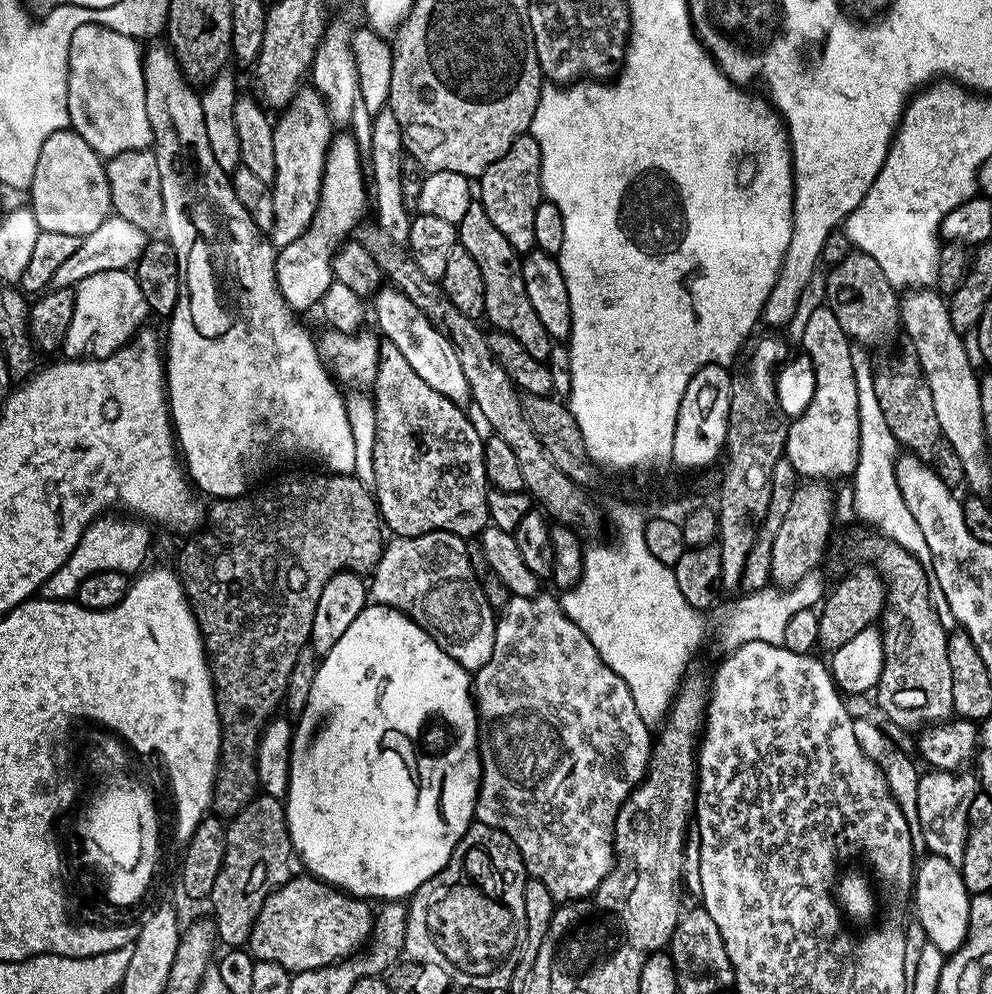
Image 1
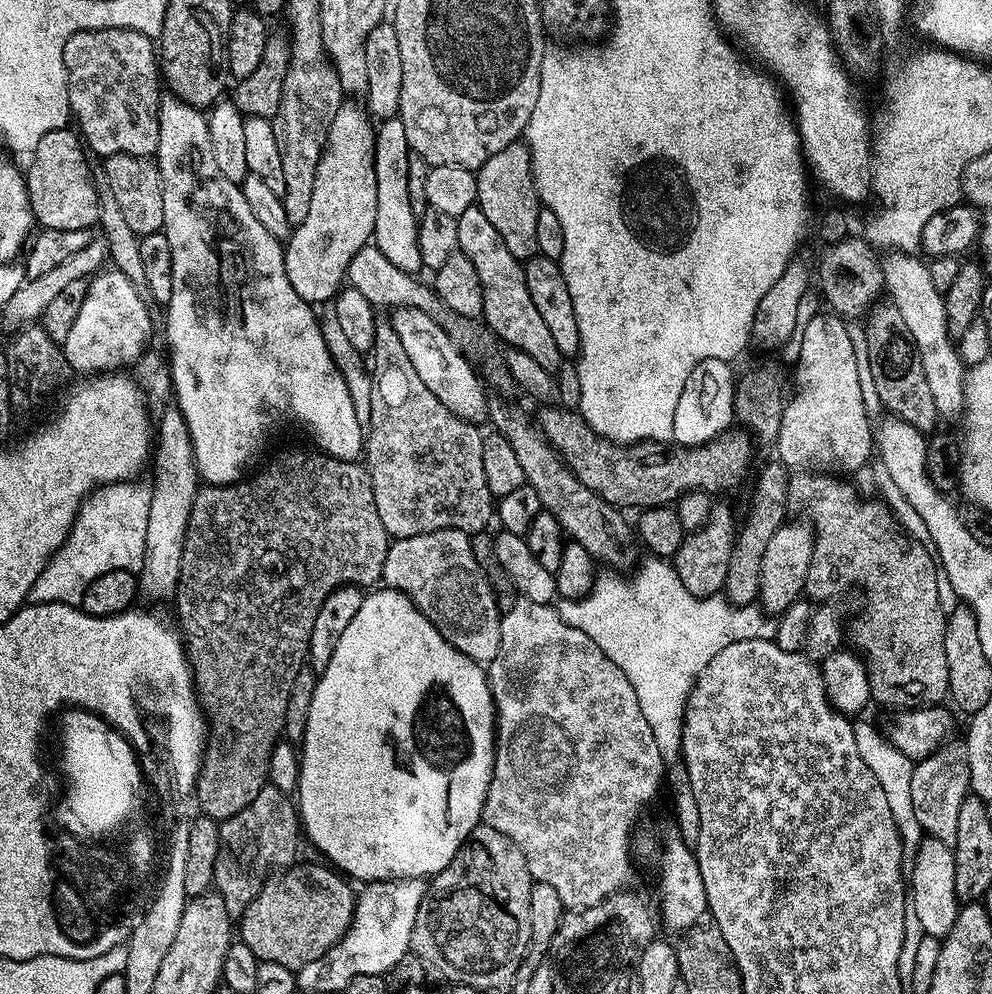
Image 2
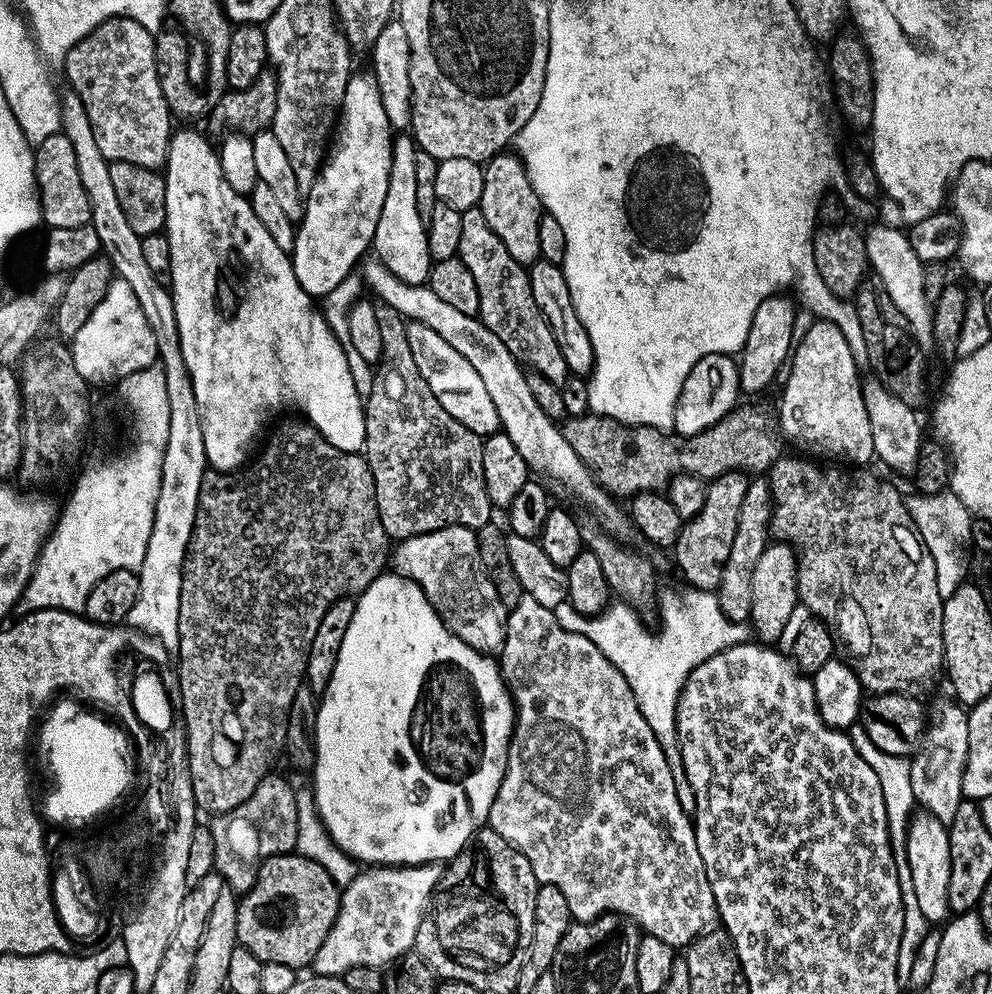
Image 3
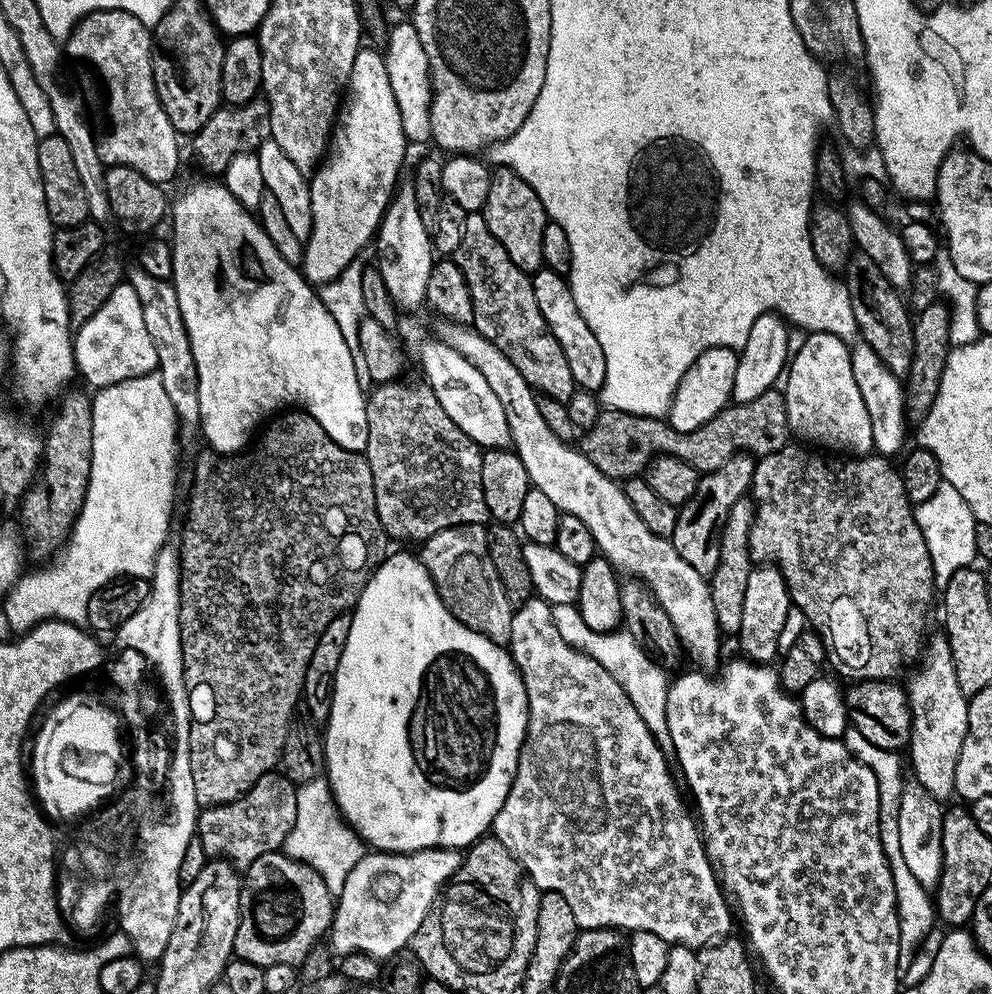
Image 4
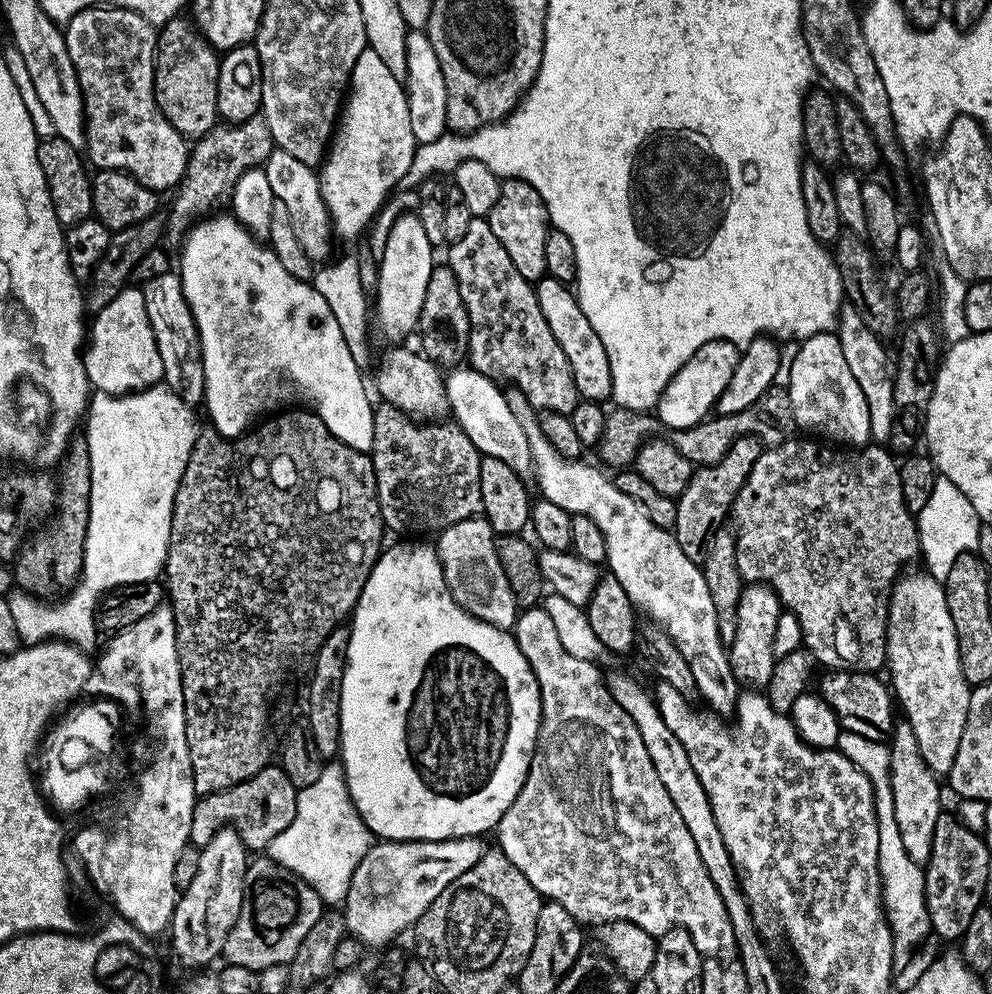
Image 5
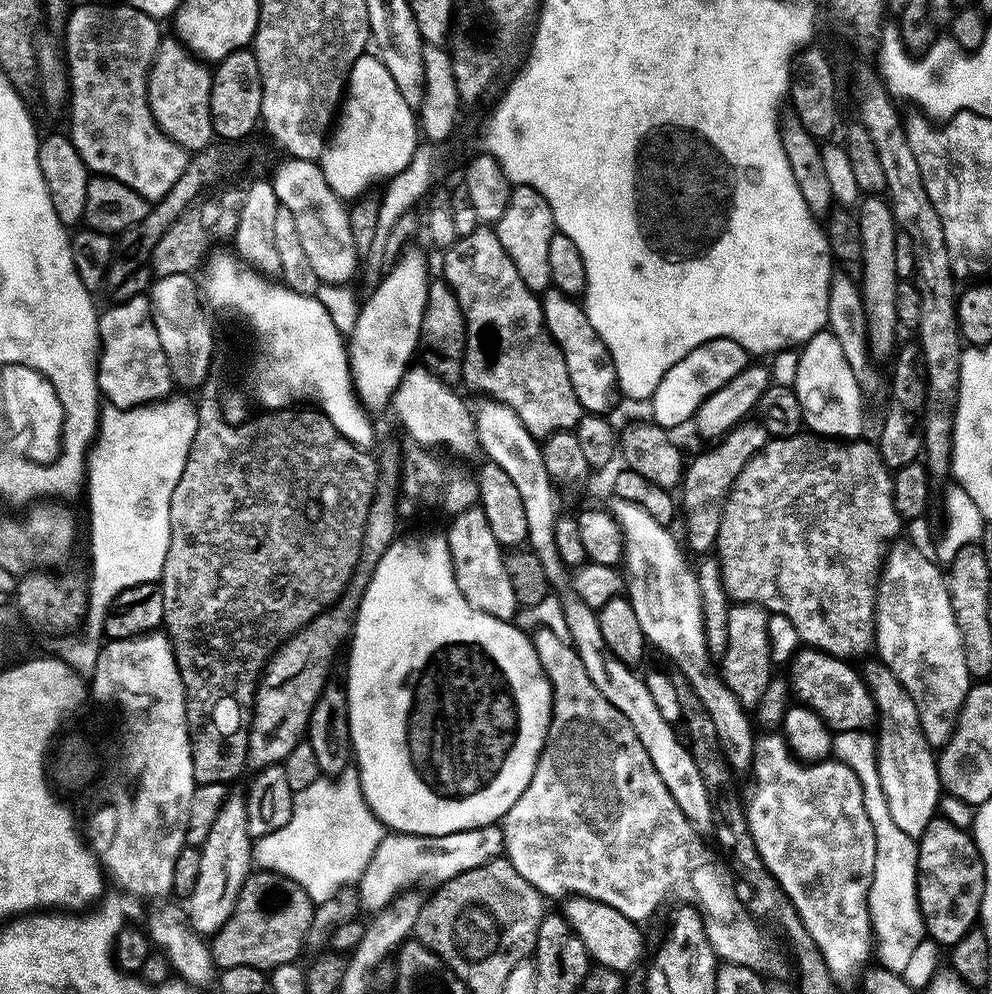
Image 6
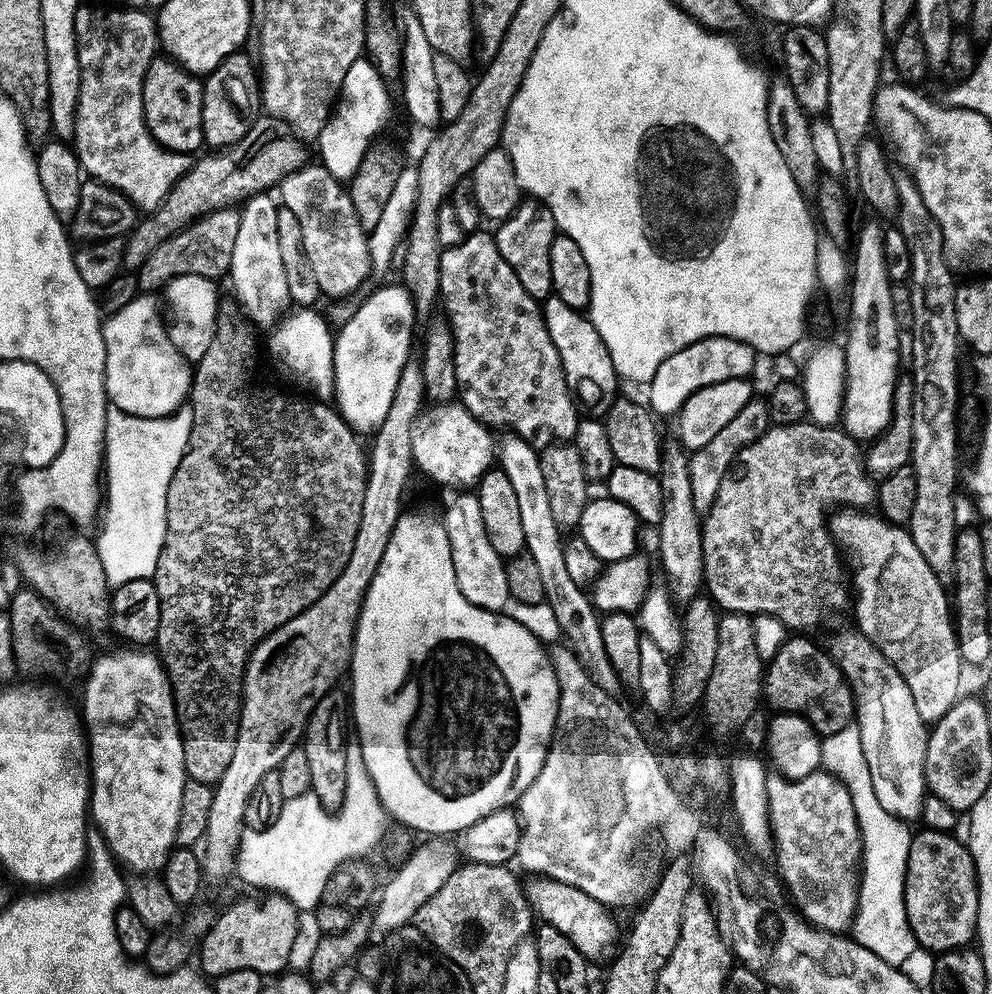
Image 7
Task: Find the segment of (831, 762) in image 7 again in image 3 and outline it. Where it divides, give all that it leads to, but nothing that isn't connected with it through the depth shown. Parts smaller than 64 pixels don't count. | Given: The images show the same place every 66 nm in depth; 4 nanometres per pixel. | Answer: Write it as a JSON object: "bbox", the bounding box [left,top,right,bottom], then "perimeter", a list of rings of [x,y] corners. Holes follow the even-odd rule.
{"bbox":[850,726,930,978],"perimeter":[[[856,726],[851,729],[850,735],[858,754],[878,774],[878,783],[882,785],[882,798],[886,802],[886,822],[888,823],[888,837],[890,846],[894,854],[894,862],[898,866],[898,882],[900,883],[900,893],[902,894],[902,906],[904,907],[904,921],[902,922],[902,938],[900,939],[900,953],[898,954],[898,972],[901,977],[907,978],[912,969],[914,958],[921,951],[920,947],[924,944],[924,939],[928,936],[930,925],[926,914],[922,914],[922,909],[918,907],[918,898],[914,895],[914,882],[910,882],[910,866],[906,862],[906,834],[908,833],[908,822],[914,815],[914,809],[917,807],[914,798],[914,786],[910,786],[910,766],[911,759],[894,754],[886,754],[870,742],[870,734],[862,726]]]}

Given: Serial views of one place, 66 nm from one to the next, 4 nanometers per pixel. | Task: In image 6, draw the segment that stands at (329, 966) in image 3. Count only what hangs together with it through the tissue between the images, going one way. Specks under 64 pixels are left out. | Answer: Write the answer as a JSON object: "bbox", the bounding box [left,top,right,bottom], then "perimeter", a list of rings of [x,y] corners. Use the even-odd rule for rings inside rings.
{"bbox":[360,824,504,914],"perimeter":[[[496,824],[462,830],[445,836],[415,836],[389,831],[374,850],[374,856],[360,876],[360,904],[375,914],[387,908],[397,896],[415,889],[415,884],[439,886],[466,870],[474,870],[497,859],[504,852],[504,830]]]}

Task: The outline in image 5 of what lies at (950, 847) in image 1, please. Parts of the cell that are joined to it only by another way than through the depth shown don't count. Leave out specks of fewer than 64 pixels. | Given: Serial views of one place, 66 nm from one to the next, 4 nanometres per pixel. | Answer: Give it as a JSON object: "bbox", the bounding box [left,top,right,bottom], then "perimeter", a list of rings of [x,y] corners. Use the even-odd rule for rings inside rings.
{"bbox":[886,570,972,778],"perimeter":[[[924,570],[911,572],[901,575],[896,581],[894,602],[888,605],[886,668],[887,671],[892,671],[890,688],[898,701],[899,711],[914,730],[914,738],[918,738],[918,750],[922,750],[922,762],[930,766],[930,770],[937,778],[944,778],[947,777],[950,766],[954,766],[954,754],[958,754],[958,746],[962,742],[962,730],[966,730],[972,688],[962,674],[958,634],[954,630],[954,618],[950,618],[950,606],[946,602],[943,583],[936,581]]]}

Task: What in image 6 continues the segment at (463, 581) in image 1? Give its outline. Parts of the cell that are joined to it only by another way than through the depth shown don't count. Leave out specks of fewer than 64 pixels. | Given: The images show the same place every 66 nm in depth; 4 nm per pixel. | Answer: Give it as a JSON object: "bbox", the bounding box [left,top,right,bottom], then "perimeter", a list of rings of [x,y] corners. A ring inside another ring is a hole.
{"bbox":[446,506,518,620],"perimeter":[[[473,506],[453,515],[450,522],[452,525],[446,529],[446,535],[458,590],[466,602],[470,602],[470,606],[499,620],[512,620],[517,615],[518,605],[514,589],[510,586],[510,578],[506,578],[502,546],[491,533],[486,514],[479,506]]]}

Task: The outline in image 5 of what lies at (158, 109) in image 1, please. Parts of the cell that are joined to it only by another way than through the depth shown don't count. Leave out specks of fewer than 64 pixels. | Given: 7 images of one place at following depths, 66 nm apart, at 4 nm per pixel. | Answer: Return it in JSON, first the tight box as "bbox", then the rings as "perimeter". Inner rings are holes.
{"bbox":[178,214,374,453],"perimeter":[[[212,214],[207,218],[201,218],[188,229],[188,234],[184,238],[184,243],[179,249],[180,255],[180,273],[178,279],[180,281],[180,289],[186,298],[186,302],[190,306],[190,314],[196,323],[196,329],[200,335],[200,357],[202,358],[202,366],[204,367],[204,399],[203,407],[208,407],[208,416],[212,419],[211,427],[220,436],[235,438],[244,435],[249,428],[256,422],[256,416],[281,411],[287,406],[302,406],[315,412],[317,416],[322,418],[332,434],[346,445],[359,452],[369,453],[374,442],[374,406],[370,404],[370,400],[366,394],[366,388],[362,380],[362,370],[353,360],[350,354],[342,331],[326,303],[326,300],[318,294],[314,286],[307,281],[294,278],[292,274],[287,273],[282,266],[282,262],[278,262],[276,255],[272,253],[267,243],[261,242],[255,236],[251,236],[245,228],[236,221],[235,216],[225,214],[225,216],[216,216],[220,214]]]}

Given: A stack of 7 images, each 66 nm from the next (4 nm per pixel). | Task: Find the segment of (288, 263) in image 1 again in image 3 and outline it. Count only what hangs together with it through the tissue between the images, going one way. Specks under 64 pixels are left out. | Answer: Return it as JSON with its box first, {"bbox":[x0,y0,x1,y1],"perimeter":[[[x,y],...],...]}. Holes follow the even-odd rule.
{"bbox":[291,71,394,297],"perimeter":[[[353,71],[340,103],[334,147],[321,164],[314,186],[310,186],[304,201],[302,228],[308,231],[310,239],[316,240],[312,244],[316,257],[303,246],[291,253],[294,274],[302,290],[311,297],[326,296],[365,259],[364,251],[372,248],[382,202],[386,202],[386,186],[390,184],[393,139],[394,129],[382,106],[382,96],[372,72]]]}

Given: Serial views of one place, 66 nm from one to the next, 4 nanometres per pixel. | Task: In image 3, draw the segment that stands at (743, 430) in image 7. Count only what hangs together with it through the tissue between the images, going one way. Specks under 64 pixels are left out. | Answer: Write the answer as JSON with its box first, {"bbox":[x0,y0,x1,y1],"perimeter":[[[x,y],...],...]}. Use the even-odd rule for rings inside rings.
{"bbox":[674,472,749,594],"perimeter":[[[727,472],[717,480],[707,481],[706,502],[702,502],[702,510],[698,510],[692,520],[681,523],[674,555],[685,582],[693,589],[712,594],[722,582],[722,570],[730,554],[730,545],[734,542],[738,510],[742,510],[742,498],[746,498],[748,482],[749,477],[742,472]]]}

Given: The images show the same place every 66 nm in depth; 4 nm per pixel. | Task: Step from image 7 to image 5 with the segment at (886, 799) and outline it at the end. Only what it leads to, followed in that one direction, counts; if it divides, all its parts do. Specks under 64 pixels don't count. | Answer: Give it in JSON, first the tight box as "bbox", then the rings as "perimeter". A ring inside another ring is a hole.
{"bbox":[888,722,942,866],"perimeter":[[[906,722],[893,727],[888,744],[890,754],[890,794],[894,794],[894,819],[898,821],[898,834],[902,834],[902,846],[906,846],[906,854],[914,858],[921,866],[928,863],[934,826],[938,826],[938,818],[942,811],[940,805],[941,781],[933,775],[930,766],[922,762],[922,750],[918,750],[918,738],[914,738],[914,730]]]}

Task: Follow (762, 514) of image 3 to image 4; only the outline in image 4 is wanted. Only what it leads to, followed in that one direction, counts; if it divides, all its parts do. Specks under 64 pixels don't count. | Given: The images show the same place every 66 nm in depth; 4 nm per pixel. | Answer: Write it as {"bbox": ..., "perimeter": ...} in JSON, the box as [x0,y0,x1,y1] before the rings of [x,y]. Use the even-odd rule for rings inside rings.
{"bbox":[708,499,756,638],"perimeter":[[[751,499],[739,500],[734,502],[734,507],[730,510],[723,528],[720,529],[718,566],[710,578],[708,589],[710,590],[710,598],[714,602],[714,618],[725,637],[732,636],[732,638],[736,638],[740,635],[742,602],[746,595],[746,581],[749,580],[754,567],[748,539],[755,517],[756,509]]]}

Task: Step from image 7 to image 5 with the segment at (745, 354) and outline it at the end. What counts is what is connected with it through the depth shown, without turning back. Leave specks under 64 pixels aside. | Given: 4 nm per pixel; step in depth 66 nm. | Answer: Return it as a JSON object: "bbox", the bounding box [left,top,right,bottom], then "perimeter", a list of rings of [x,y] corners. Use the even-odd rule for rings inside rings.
{"bbox":[654,340,741,429],"perimeter":[[[725,340],[706,342],[687,362],[670,378],[670,382],[660,394],[660,400],[654,409],[661,425],[665,429],[689,428],[700,423],[715,409],[716,400],[726,390],[732,377],[732,371],[738,366],[741,349]]]}

